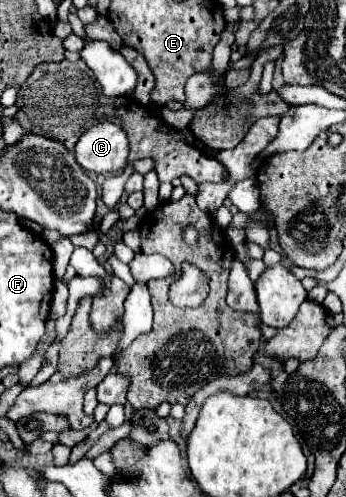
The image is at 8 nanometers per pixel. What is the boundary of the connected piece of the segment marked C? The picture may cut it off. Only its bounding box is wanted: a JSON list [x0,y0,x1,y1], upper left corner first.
[74,123,128,173]

